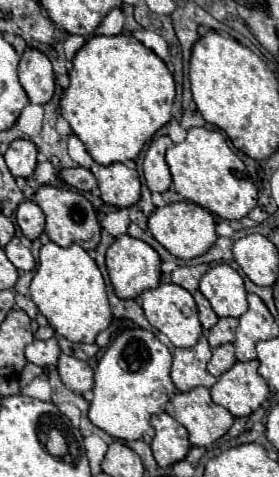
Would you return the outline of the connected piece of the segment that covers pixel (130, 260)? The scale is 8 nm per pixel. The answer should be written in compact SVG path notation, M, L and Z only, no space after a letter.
M131 235L117 237L107 249L107 269L119 299L137 299L143 291L157 287L161 281L161 257L145 241Z

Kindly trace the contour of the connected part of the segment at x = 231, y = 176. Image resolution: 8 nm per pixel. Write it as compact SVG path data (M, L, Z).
M191 127L187 139L171 147L165 155L169 171L173 175L173 189L187 201L205 207L209 213L221 219L243 219L257 205L257 189L245 173L245 163L229 149L225 137L219 131L203 127Z

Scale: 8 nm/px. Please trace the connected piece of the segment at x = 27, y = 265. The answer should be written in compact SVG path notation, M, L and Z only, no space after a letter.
M15 237L7 247L5 247L5 253L9 257L9 261L21 269L21 271L33 271L35 269L35 259L31 255L31 251L19 241L19 237Z

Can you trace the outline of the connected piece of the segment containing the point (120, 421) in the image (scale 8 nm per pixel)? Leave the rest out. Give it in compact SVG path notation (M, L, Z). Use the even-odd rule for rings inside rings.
M125 329L103 351L95 369L93 401L89 405L89 419L95 427L109 433L113 439L137 441L153 437L155 431L149 423L153 413L165 411L175 385L169 377L171 351L157 335L145 329Z

